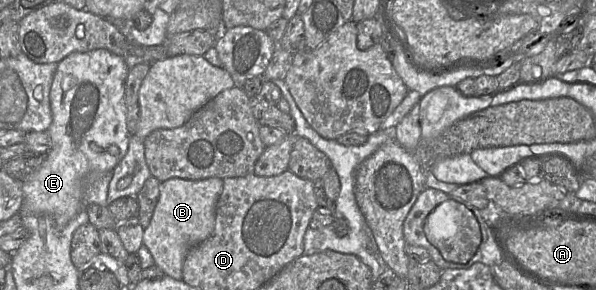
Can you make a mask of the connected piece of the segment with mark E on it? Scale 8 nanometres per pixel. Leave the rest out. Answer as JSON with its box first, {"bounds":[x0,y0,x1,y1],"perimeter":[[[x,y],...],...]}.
{"bounds":[20,49,131,228],"perimeter":[[[106,49],[73,52],[58,63],[51,90],[52,123],[48,133],[52,146],[44,161],[22,181],[23,202],[20,215],[50,217],[57,228],[65,227],[83,208],[83,180],[92,173],[113,171],[126,155],[131,137],[127,127],[125,83],[129,73],[126,60]]]}

